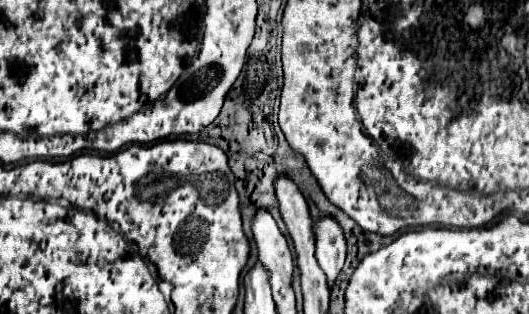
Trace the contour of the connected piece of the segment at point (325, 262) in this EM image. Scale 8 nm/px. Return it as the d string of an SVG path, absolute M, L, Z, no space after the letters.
M320 216L312 224L312 232L316 240L316 260L328 278L328 286L332 288L346 258L344 232L334 216Z

